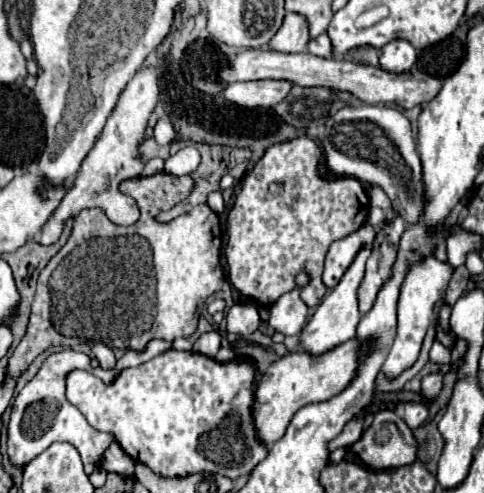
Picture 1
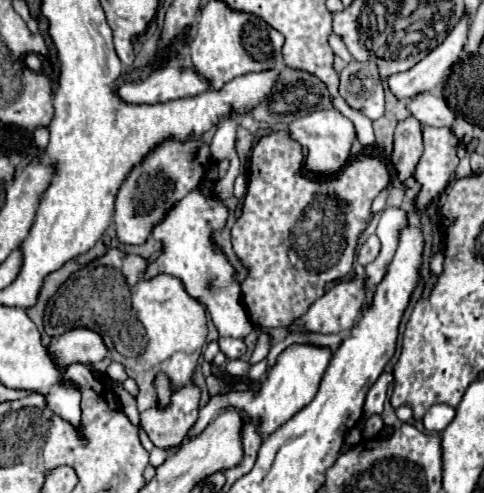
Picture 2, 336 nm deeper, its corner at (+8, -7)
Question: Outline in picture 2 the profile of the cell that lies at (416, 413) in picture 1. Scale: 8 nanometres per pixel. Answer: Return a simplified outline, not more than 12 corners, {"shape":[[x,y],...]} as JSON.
{"shape":[[434,404],[422,418],[428,432],[442,432],[456,410]]}

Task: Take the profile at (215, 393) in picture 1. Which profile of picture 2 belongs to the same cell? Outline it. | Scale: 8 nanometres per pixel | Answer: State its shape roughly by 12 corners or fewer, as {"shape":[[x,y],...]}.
{"shape":[[164,372],[156,376],[154,388],[158,408],[168,408],[174,390]]}

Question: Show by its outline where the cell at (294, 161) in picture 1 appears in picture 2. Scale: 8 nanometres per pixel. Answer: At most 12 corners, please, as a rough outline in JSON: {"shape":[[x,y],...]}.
{"shape":[[288,130],[252,148],[232,248],[258,328],[290,328],[352,270],[380,152],[334,178]]}

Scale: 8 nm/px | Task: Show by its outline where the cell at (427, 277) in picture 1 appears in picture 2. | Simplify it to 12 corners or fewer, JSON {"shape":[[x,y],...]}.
{"shape":[[392,372],[380,374],[368,390],[364,416],[382,414]]}

